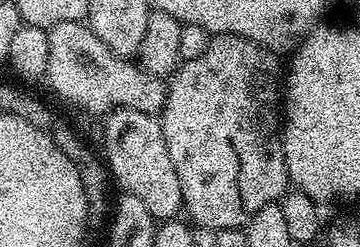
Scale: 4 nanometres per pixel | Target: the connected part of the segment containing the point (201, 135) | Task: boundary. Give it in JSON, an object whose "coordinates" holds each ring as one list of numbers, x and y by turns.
{"coordinates":[[214,34,210,38,207,50,195,61,184,61,173,72,167,83,165,108,159,113,159,122,163,129,163,137,167,141,167,153,171,153,171,165,175,165,175,173,179,173,179,181,183,185,184,210,189,211,188,218,197,227,214,227,215,229,244,228,263,209,263,205,276,203,290,186,289,170,285,164,285,145,283,131,279,126,279,108,283,103,283,63,274,52,259,46,255,41,244,39,238,35]]}

